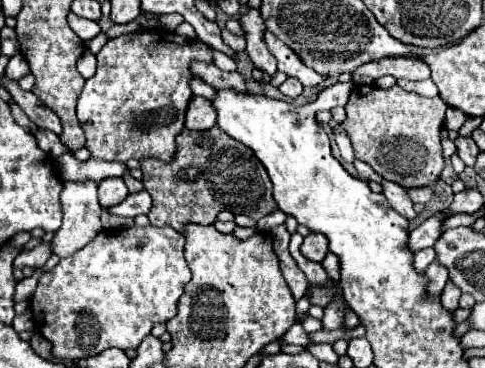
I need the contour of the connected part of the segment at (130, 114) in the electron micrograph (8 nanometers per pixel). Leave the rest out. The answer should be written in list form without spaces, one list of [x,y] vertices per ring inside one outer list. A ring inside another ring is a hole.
[[[166,29],[136,31],[110,39],[98,57],[98,71],[86,81],[78,99],[78,121],[86,133],[86,149],[92,157],[108,161],[128,161],[128,159],[160,159],[170,163],[176,153],[176,137],[184,129],[186,107],[192,99],[190,61],[212,63],[212,51],[202,41],[192,41],[180,37]]]

